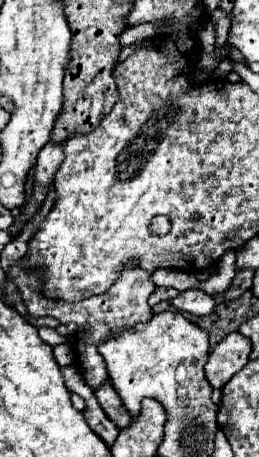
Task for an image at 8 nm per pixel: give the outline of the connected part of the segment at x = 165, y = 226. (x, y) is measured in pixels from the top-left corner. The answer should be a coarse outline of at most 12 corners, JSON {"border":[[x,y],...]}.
{"border":[[163,215],[153,217],[149,223],[153,235],[169,231],[169,219]]}

